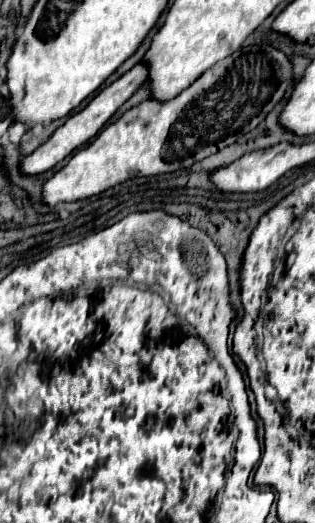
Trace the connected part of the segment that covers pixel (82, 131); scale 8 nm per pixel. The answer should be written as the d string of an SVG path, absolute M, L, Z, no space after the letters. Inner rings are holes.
M138 62L132 70L128 70L124 76L120 76L116 82L112 82L112 84L106 86L102 92L98 92L80 112L72 114L42 146L38 146L32 154L28 154L28 156L22 160L22 164L20 164L22 172L26 172L26 174L42 174L42 172L50 170L52 166L56 166L56 164L58 164L62 158L66 158L72 150L76 150L78 146L82 146L84 142L88 142L90 138L94 138L94 136L98 134L98 130L108 122L108 118L110 118L138 88L142 88L142 86L146 84L146 80L148 80L148 64L146 64L146 62Z

